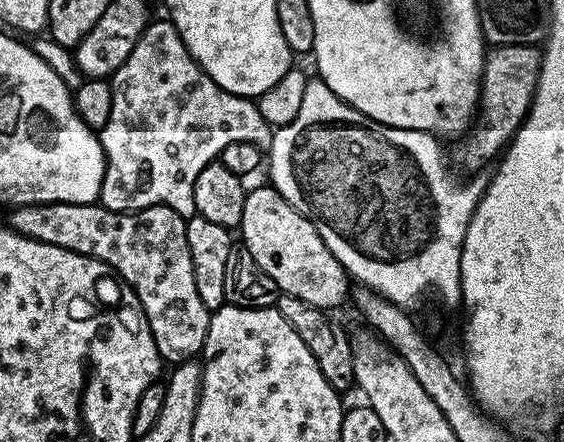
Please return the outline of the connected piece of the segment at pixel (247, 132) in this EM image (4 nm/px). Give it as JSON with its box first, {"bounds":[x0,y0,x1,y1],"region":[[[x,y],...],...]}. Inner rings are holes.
{"bounds":[100,19,272,218],"region":[[[169,19],[151,20],[140,35],[132,55],[114,72],[110,81],[112,111],[108,123],[100,130],[106,170],[102,180],[100,203],[114,213],[132,213],[153,205],[172,207],[184,218],[195,216],[194,184],[196,175],[219,160],[228,143],[252,143],[259,147],[270,144],[272,127],[260,115],[257,104],[249,97],[224,91],[194,62],[194,56],[180,39],[180,31]]]}

